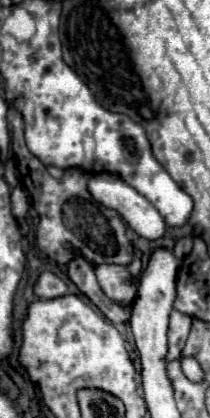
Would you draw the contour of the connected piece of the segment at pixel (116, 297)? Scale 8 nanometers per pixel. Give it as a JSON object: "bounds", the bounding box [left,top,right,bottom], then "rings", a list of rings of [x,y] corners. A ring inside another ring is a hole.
{"bounds":[96,247,142,305],"rings":[[[134,247],[132,261],[128,265],[96,265],[96,277],[102,291],[118,305],[130,305],[138,291],[138,279],[142,273],[142,251]]]}

